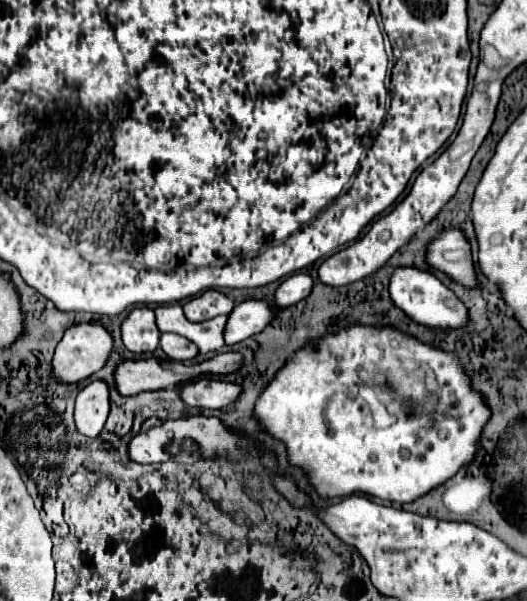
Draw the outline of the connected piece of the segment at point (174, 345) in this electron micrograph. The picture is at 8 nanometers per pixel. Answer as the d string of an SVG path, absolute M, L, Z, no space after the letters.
M164 333L160 337L160 347L170 359L176 359L176 361L190 361L198 355L198 349L192 341L180 335L172 335L172 333Z

